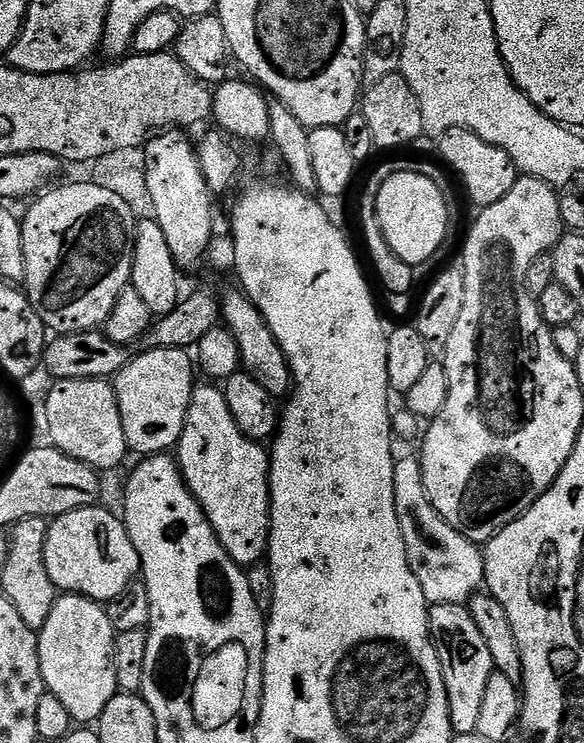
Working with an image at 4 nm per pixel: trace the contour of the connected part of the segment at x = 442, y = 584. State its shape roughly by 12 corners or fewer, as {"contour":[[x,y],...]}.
{"contour":[[415,455],[394,466],[406,558],[433,604],[484,584],[481,545],[430,502]]}

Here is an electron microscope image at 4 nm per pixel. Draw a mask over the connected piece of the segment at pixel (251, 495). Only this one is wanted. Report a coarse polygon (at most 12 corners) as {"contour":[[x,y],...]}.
{"contour":[[197,383],[175,459],[235,564],[265,559],[263,443]]}

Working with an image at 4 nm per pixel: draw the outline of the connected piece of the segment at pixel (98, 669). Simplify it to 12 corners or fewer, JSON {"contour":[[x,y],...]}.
{"contour":[[57,599],[38,629],[47,691],[99,721],[116,631],[103,603]]}

